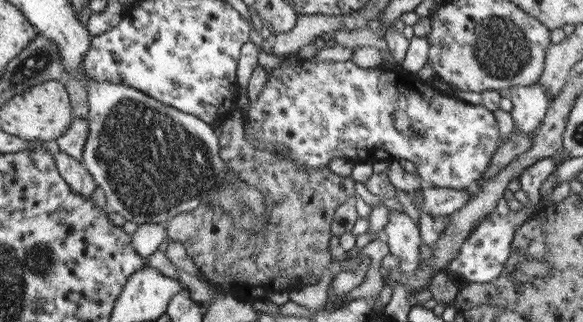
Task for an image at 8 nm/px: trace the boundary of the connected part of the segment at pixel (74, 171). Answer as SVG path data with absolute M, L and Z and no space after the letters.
M53 149L54 164L60 177L68 184L72 192L90 197L96 185L83 165L70 155Z

